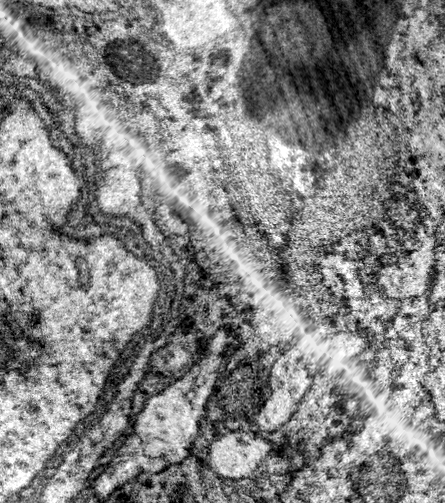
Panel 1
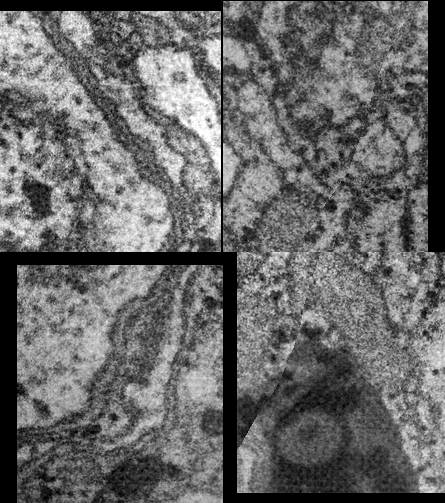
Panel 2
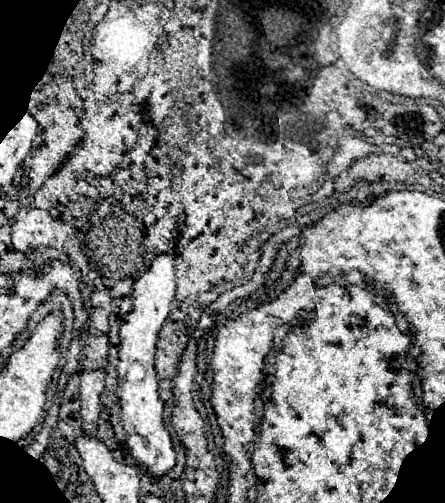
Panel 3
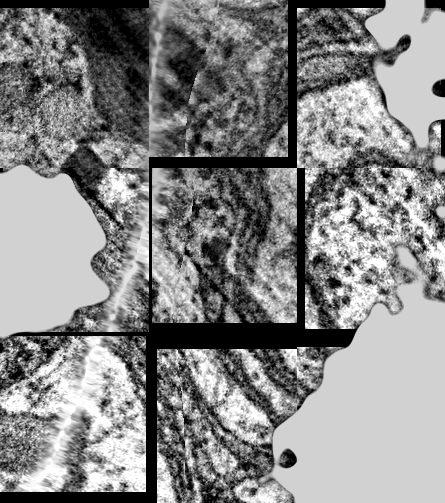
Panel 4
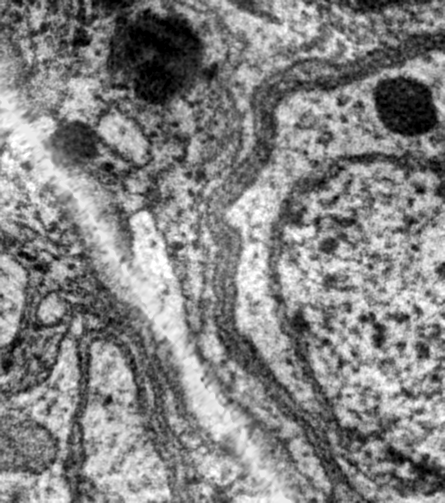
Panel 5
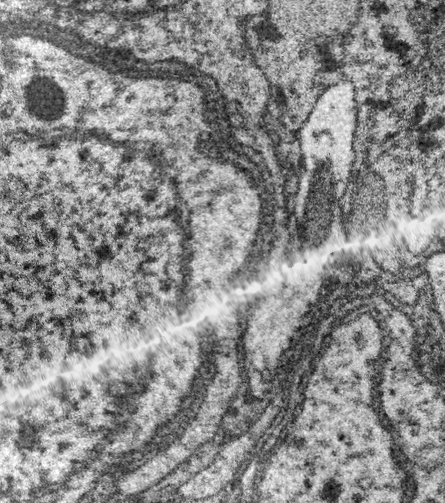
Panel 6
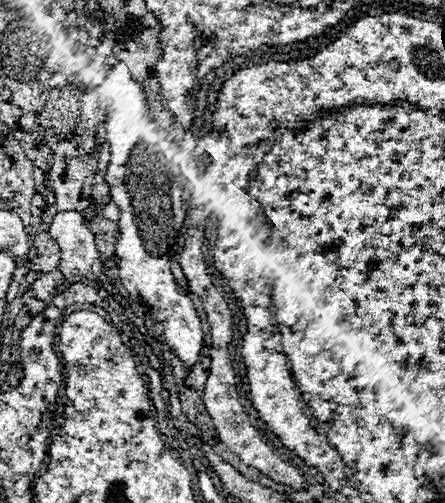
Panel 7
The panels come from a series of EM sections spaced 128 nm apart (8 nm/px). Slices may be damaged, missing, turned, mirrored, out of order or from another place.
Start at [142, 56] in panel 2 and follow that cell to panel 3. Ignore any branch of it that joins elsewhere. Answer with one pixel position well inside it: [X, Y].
[154, 292]

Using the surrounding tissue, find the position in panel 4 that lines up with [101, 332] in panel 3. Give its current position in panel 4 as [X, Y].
[174, 399]

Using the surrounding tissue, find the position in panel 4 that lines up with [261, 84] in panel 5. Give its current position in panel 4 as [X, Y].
[260, 59]

